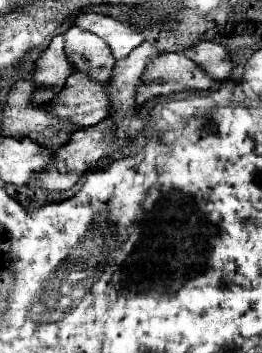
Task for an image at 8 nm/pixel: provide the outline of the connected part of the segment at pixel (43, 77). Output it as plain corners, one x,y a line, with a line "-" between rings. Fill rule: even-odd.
55,35
47,47
47,51
37,59
37,69
33,73
33,81
41,87
57,93
67,83
67,77
73,73
73,65
67,59
63,49
63,35

